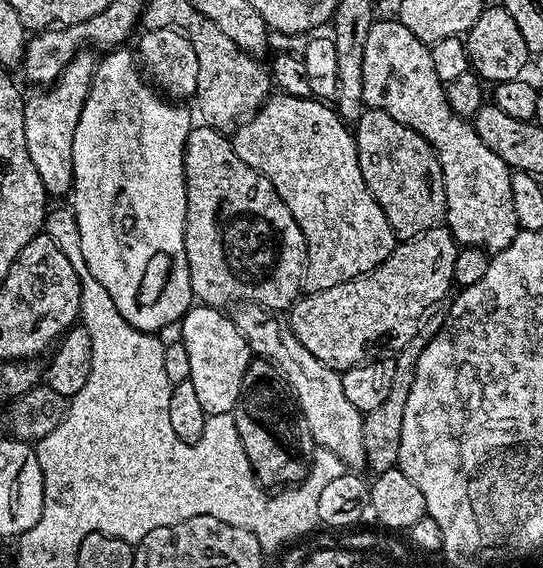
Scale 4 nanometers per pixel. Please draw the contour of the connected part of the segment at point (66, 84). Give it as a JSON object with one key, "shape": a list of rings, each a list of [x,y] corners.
{"shape":[[[82,50],[71,63],[61,71],[55,83],[48,90],[41,90],[38,96],[25,100],[23,132],[27,134],[27,154],[39,170],[46,193],[50,197],[68,197],[73,191],[73,143],[75,128],[79,126],[80,115],[93,87],[95,56],[89,50]]]}

